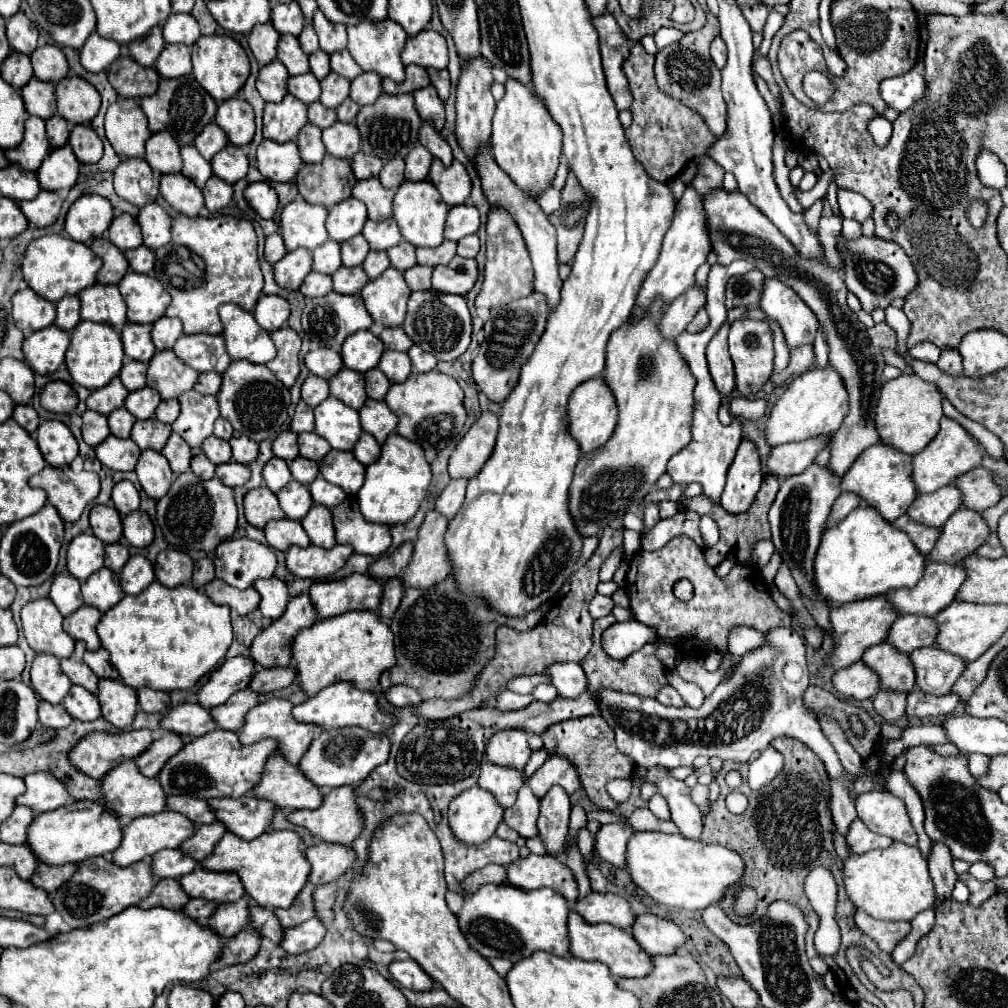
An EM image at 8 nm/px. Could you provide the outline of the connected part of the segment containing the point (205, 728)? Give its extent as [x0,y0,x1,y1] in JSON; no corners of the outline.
[161,704,215,742]

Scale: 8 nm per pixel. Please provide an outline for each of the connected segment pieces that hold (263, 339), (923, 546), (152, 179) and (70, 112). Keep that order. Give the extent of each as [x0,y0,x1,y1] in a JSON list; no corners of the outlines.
[[219,304,277,364],[893,514,941,556],[115,158,159,206],[55,76,101,126]]

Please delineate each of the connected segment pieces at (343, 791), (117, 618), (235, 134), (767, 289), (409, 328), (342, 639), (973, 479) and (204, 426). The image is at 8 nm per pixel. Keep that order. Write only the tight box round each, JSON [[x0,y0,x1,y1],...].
[[287,788,363,846],[97,580,233,692],[215,98,255,146],[759,278,817,348],[403,290,471,372],[291,612,395,698],[955,466,1003,512],[171,390,219,448]]

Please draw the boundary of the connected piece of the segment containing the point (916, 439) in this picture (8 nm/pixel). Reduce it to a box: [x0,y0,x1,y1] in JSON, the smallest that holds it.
[875,374,943,456]

